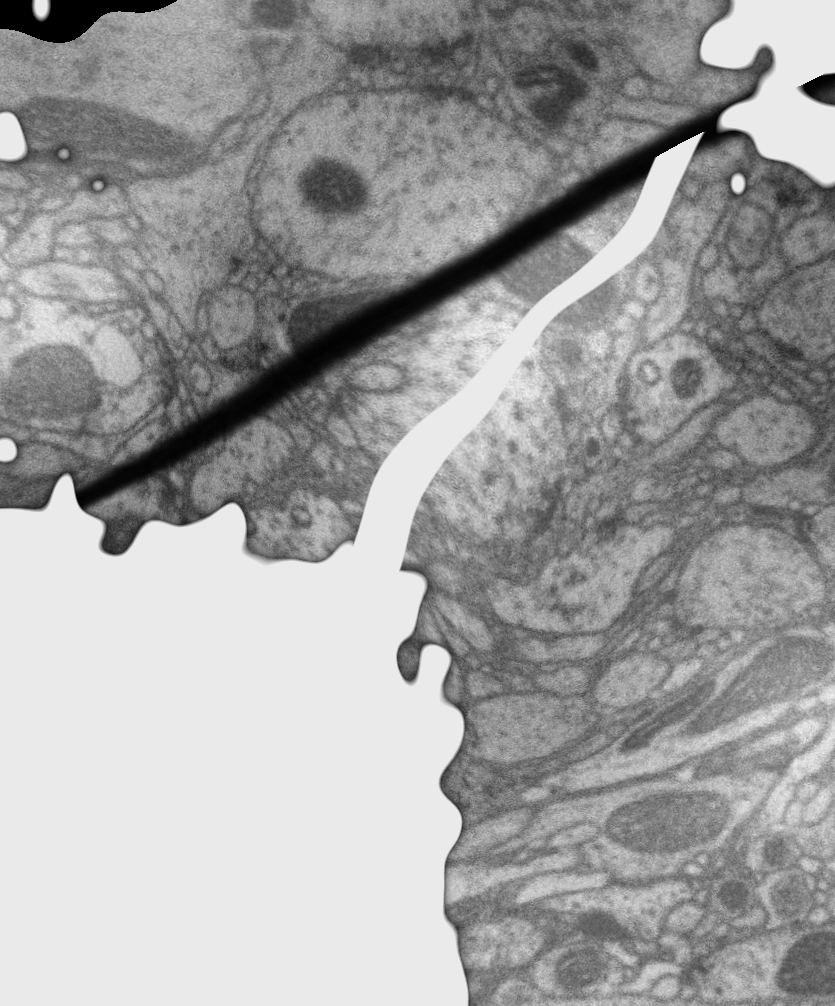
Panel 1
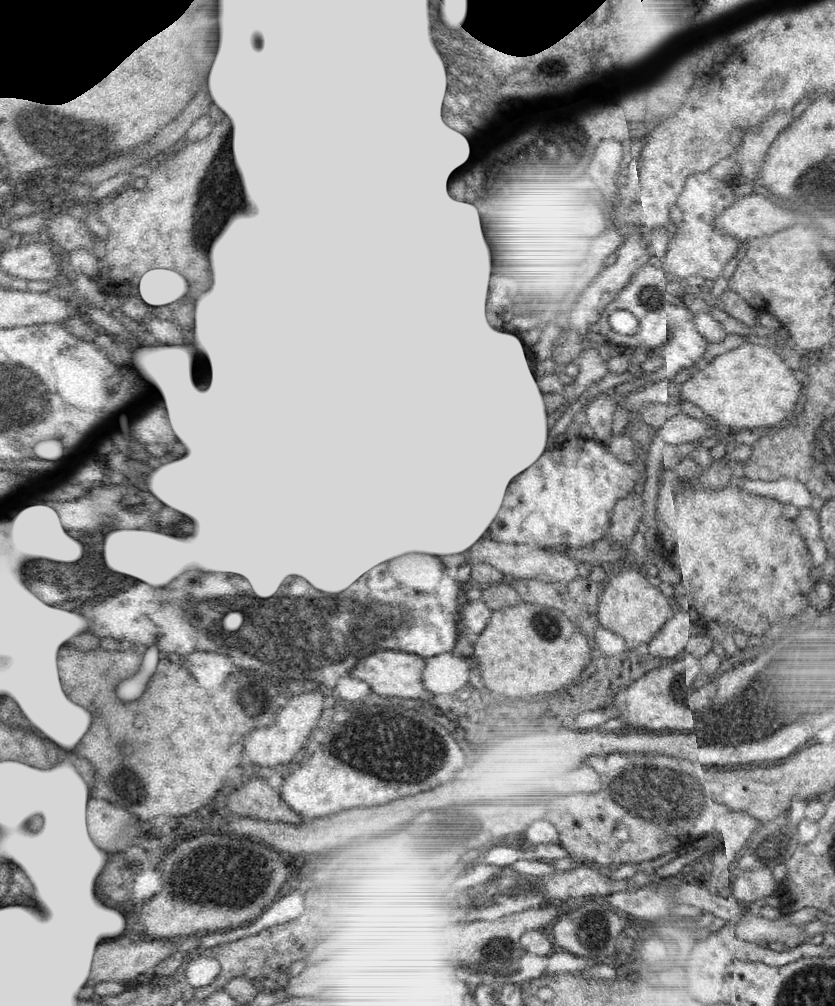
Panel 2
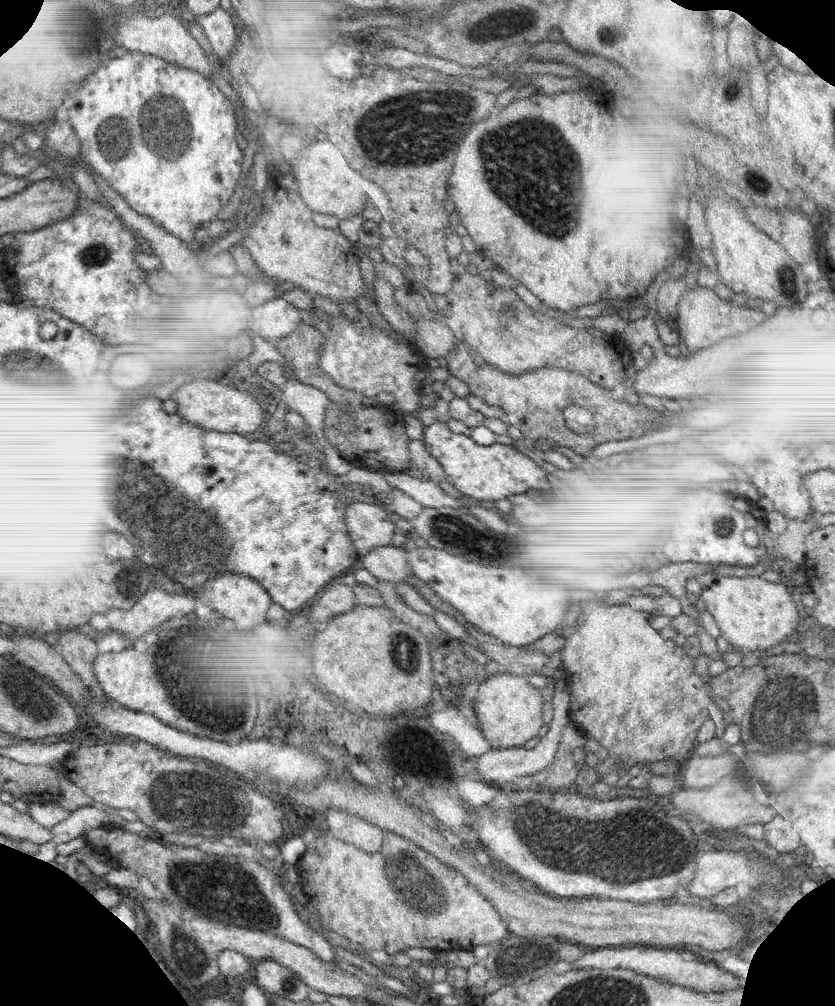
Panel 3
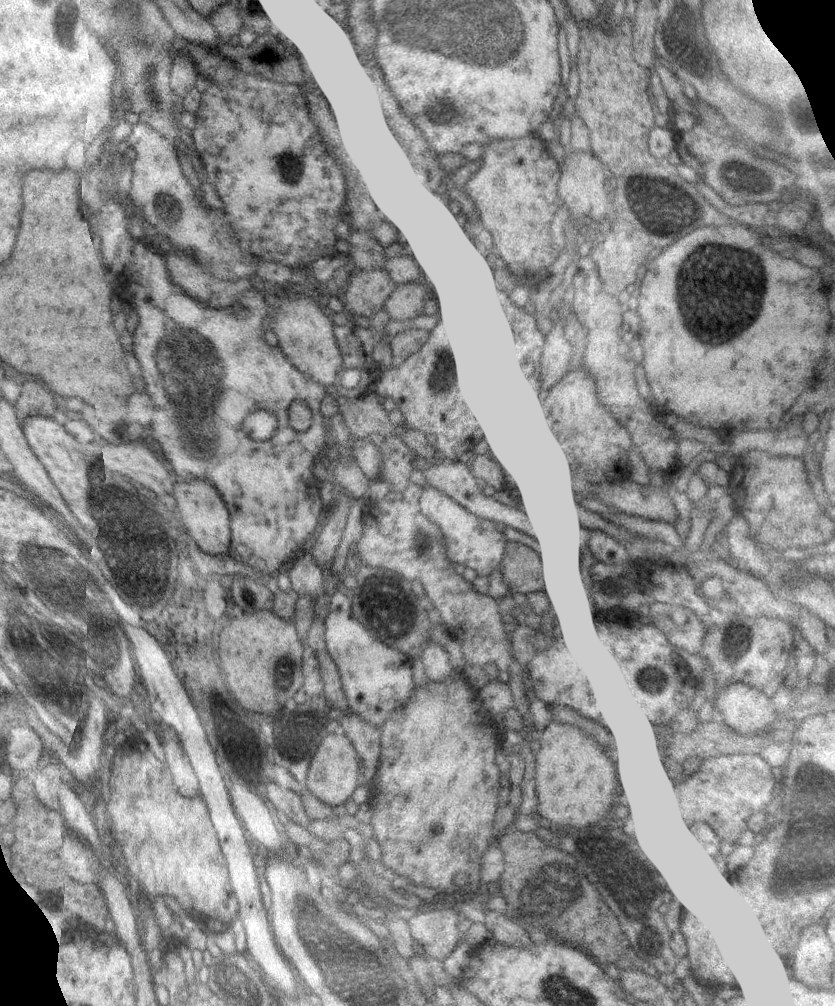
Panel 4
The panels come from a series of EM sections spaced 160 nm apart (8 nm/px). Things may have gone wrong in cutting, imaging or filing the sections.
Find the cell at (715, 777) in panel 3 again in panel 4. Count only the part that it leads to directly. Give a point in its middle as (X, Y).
(435, 928)

